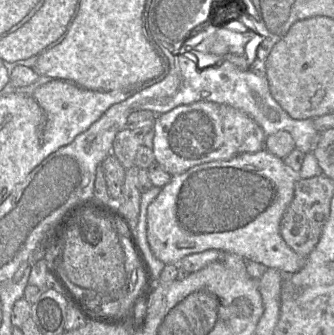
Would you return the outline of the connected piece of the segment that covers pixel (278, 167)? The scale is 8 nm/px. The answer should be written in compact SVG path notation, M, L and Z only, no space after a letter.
M264 148L253 153L242 153L227 160L216 160L194 166L172 175L171 180L147 208L147 240L154 256L165 264L178 264L186 255L217 249L235 253L275 268L285 276L300 270L306 257L291 249L280 233L283 214L293 199L294 188L300 177L283 159Z

